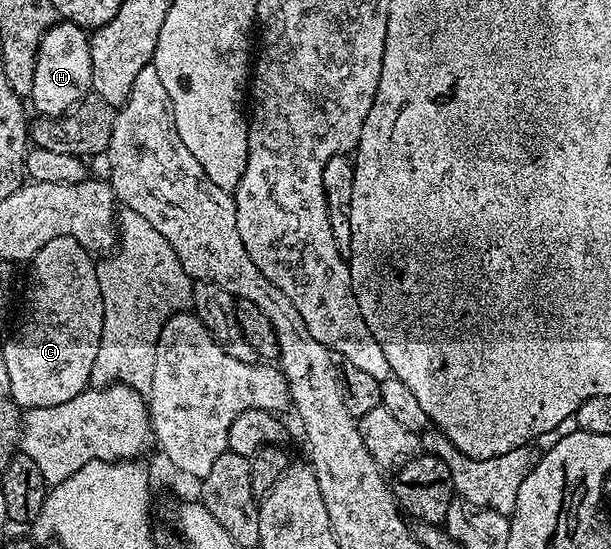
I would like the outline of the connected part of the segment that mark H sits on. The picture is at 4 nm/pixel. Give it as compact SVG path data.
M56 22L43 39L39 49L39 57L35 60L35 72L31 82L29 103L39 110L43 117L58 117L74 109L80 101L87 98L91 91L93 77L93 61L89 57L89 49L93 45L88 32L76 23Z

